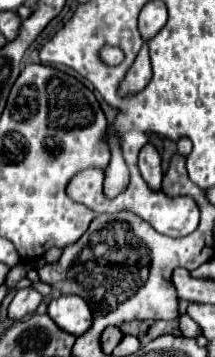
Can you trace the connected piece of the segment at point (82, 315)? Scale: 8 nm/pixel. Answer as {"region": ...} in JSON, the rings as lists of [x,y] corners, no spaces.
{"region":[[[82,296],[54,298],[48,306],[48,316],[72,336],[82,336],[92,326],[92,310]]]}

